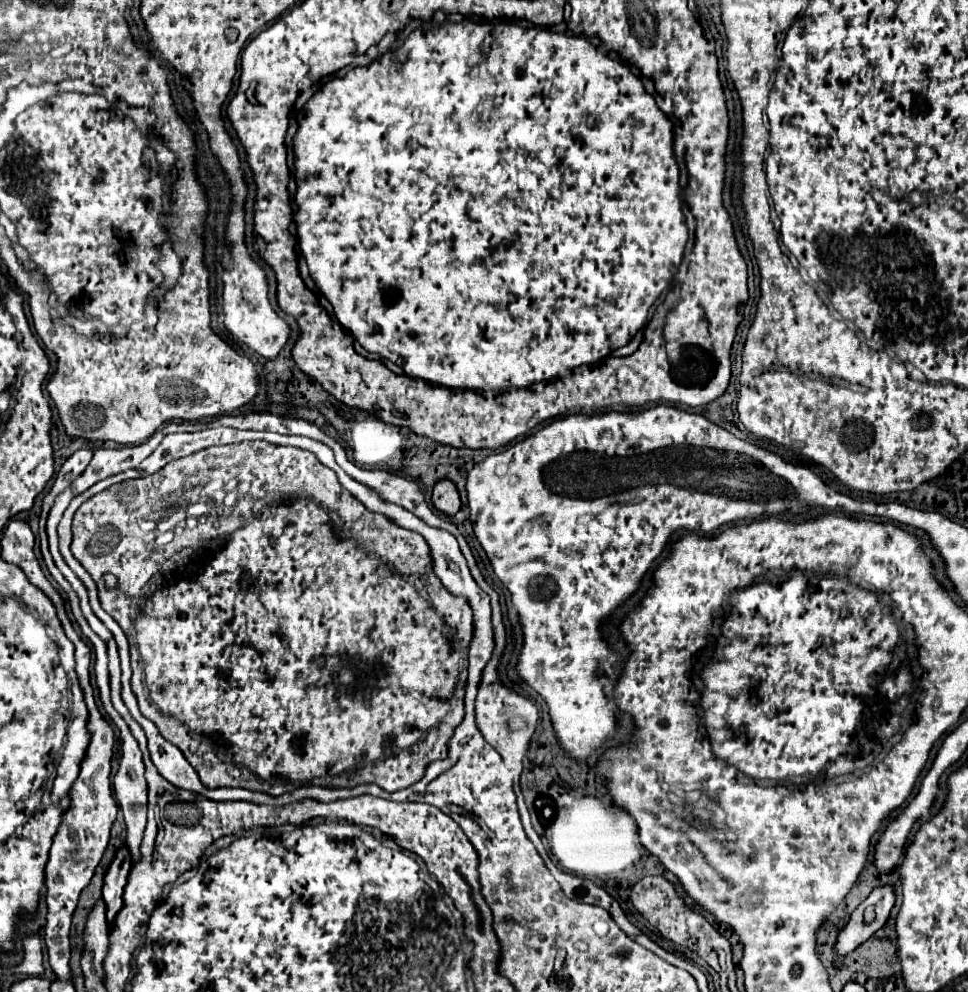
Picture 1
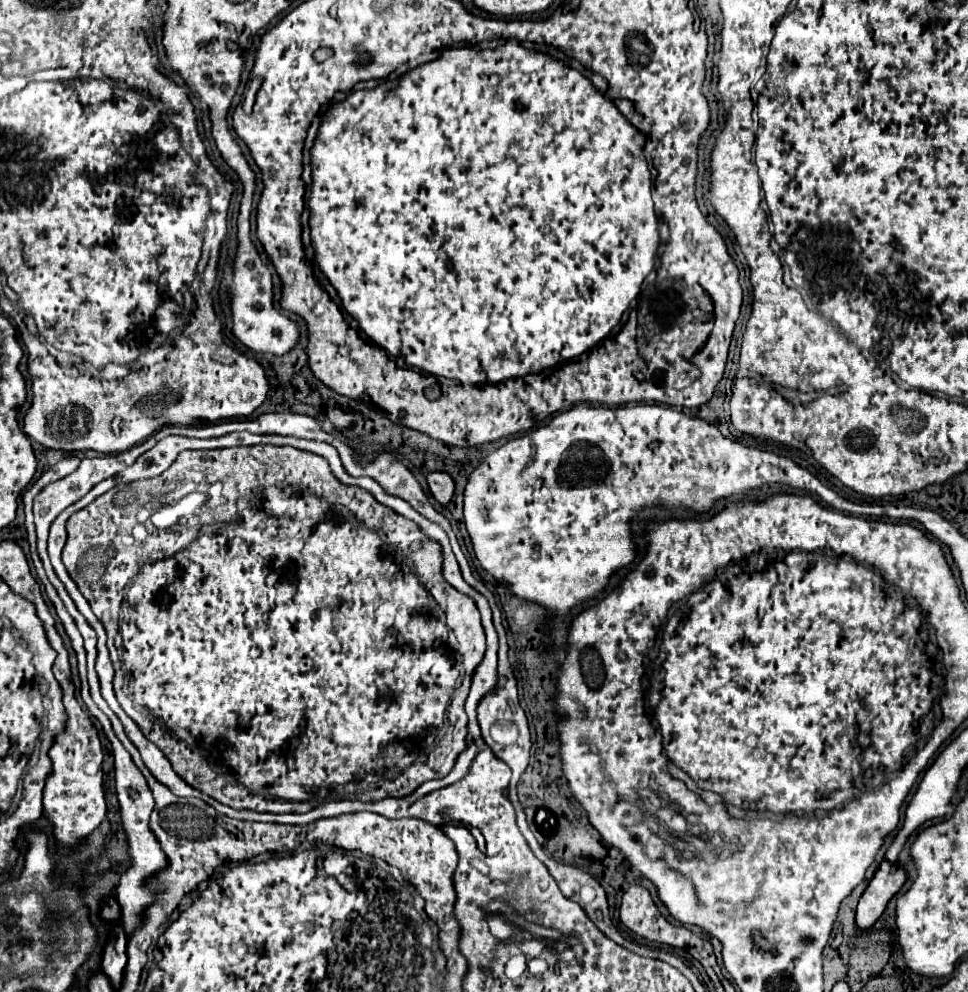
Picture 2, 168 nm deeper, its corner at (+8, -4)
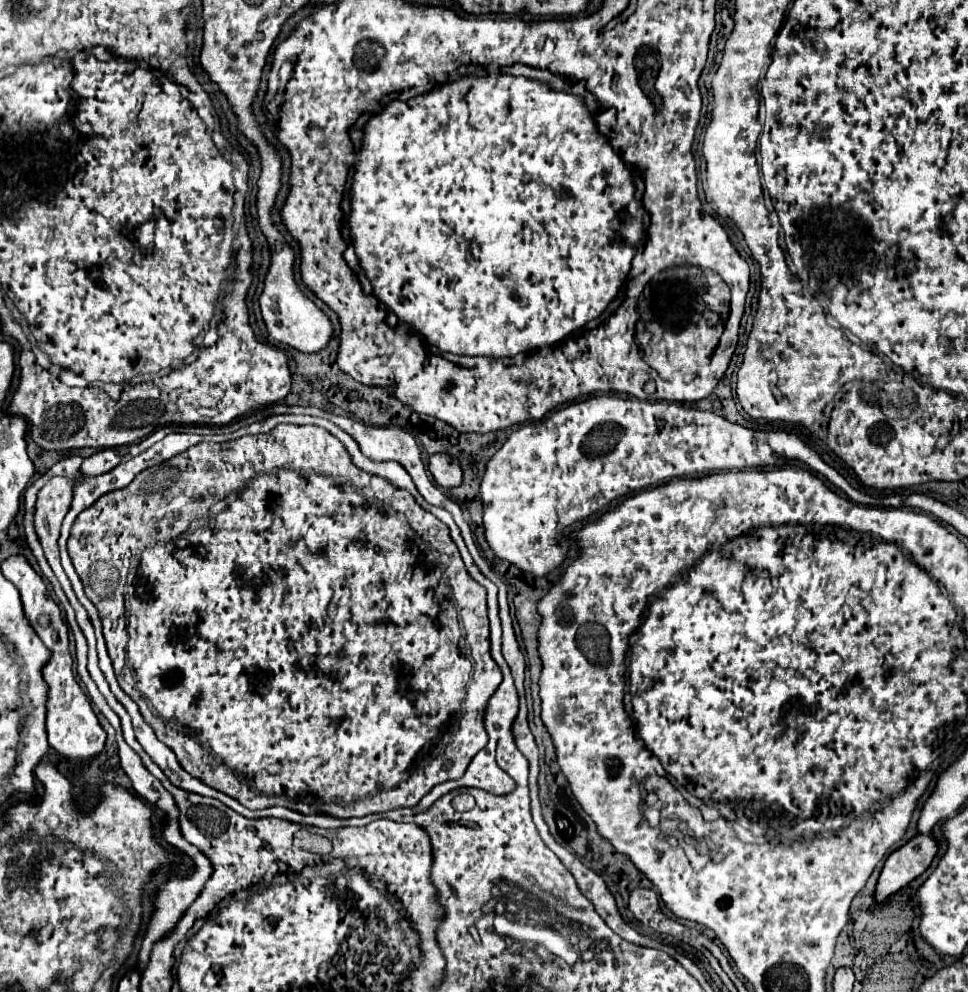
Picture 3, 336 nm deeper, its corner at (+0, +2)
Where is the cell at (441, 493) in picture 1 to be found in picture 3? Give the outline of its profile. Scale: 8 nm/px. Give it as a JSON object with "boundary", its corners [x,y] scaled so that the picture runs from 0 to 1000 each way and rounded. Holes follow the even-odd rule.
{"boundary":[[[448,457],[444,459],[444,469],[442,469],[444,477],[448,479],[448,485],[459,491],[459,493],[467,493],[473,491],[477,487],[477,471],[475,465],[461,459],[461,457]]]}

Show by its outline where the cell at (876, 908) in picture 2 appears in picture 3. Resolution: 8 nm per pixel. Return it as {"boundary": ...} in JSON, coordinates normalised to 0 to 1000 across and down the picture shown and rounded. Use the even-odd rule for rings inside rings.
{"boundary":[[[963,840],[946,842],[930,856],[919,860],[907,886],[905,908],[917,906],[921,900],[930,898],[942,886],[952,882],[961,874],[967,860],[969,860],[969,848],[963,844]]]}

